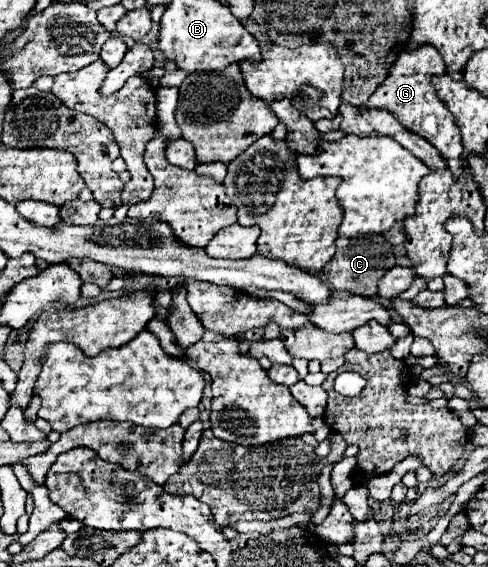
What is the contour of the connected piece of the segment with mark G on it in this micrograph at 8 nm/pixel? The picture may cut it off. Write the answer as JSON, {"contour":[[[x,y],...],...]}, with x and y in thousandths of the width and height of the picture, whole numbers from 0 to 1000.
{"contour":[[[859,83],[859,86],[846,86],[846,90],[822,90],[818,101],[809,104],[793,139],[760,168],[752,189],[789,192],[789,196],[805,199],[826,224],[834,224],[838,231],[875,245],[904,270],[904,277],[916,284],[916,295],[924,298],[932,316],[941,316],[941,309],[949,305],[945,235],[941,235],[941,224],[932,220],[928,203],[895,175],[891,157],[883,150],[887,132],[912,129],[908,115],[912,115],[908,101],[900,97],[900,90],[891,83]]]}

